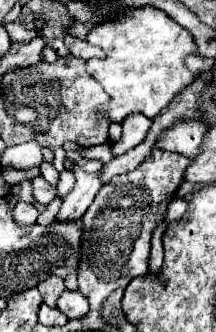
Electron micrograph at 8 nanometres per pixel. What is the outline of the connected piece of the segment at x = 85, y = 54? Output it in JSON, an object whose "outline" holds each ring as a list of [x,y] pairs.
{"outline":[[[66,35],[66,47],[70,49],[70,53],[74,53],[74,57],[80,57],[84,61],[94,59],[94,57],[96,59],[104,59],[106,57],[106,53],[100,47],[94,47],[88,41],[82,41],[82,39],[74,37],[74,35]]]}

